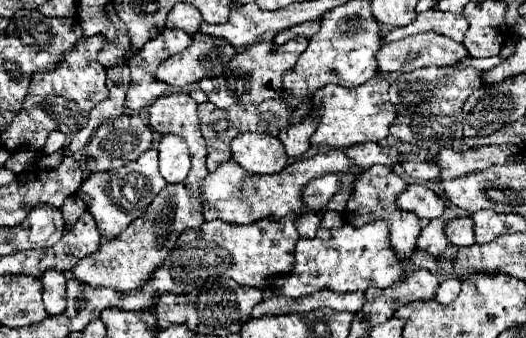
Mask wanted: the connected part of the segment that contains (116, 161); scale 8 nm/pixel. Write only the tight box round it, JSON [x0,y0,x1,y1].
[85,115,151,173]

